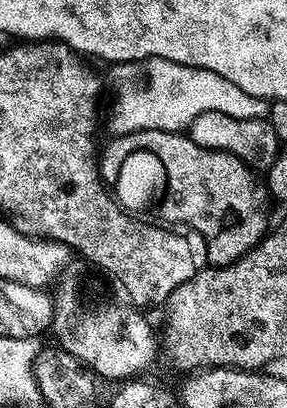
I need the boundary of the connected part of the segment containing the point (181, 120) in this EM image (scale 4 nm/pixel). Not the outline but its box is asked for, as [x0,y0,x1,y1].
[110,60,271,136]

